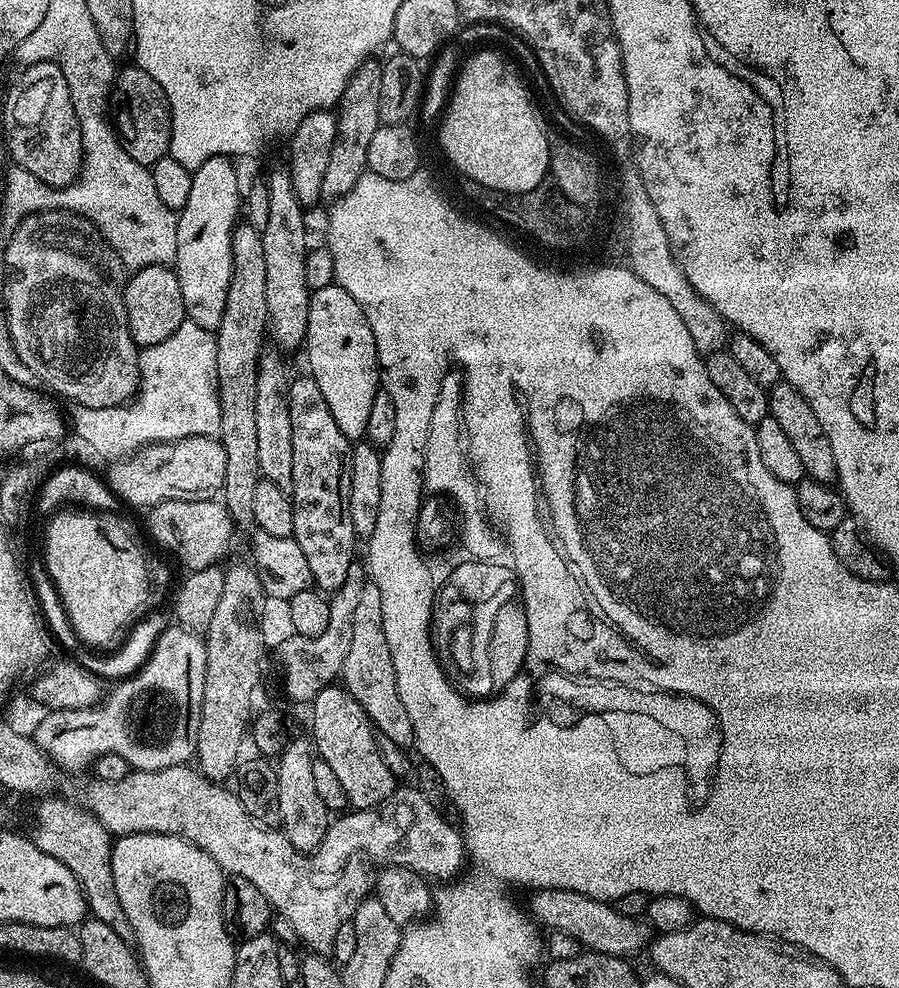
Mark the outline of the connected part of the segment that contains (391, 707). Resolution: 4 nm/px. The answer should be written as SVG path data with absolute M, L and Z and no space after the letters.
M366 582L362 586L362 595L354 613L354 639L350 642L350 654L346 654L344 671L342 673L343 687L356 701L370 718L372 727L385 741L404 748L414 741L414 726L410 726L410 714L406 714L406 706L402 706L402 698L398 698L398 682L394 674L394 658L390 658L390 645L386 643L386 630L382 630L382 597L378 594L378 586Z

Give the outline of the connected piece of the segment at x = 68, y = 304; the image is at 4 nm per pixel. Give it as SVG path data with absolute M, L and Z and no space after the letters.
M53 210L51 212L31 212L15 225L12 237L4 248L4 264L12 273L4 284L4 316L3 323L7 324L14 350L21 362L32 371L37 381L45 380L60 396L65 396L72 404L94 406L95 408L113 408L119 404L127 404L136 394L133 387L137 384L137 370L135 364L140 361L138 346L132 340L128 329L128 311L124 305L124 286L126 283L126 269L119 252L97 228L77 212L67 210Z

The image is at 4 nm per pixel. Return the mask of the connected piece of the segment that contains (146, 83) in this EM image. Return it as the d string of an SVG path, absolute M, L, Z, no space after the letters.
M129 66L117 71L110 91L110 116L114 121L116 135L134 162L151 166L169 155L172 115L168 109L168 99L162 86L158 86L158 82L154 82L146 70Z

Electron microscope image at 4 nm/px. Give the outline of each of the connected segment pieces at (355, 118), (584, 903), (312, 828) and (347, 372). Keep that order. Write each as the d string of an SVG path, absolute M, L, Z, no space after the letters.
M376 58L365 60L364 65L348 80L338 105L338 121L334 150L330 150L330 162L326 166L326 178L322 178L322 197L335 202L344 196L368 167L368 151L374 139L374 130L381 126L380 118L380 69L381 61Z
M538 888L529 896L532 896L528 900L531 919L541 929L578 938L581 949L601 952L607 956L627 957L628 952L634 951L640 944L640 924L635 919L618 914L611 903L595 900L574 890L557 888Z
M289 739L276 764L278 778L278 810L280 811L279 831L300 852L312 852L322 842L330 823L330 813L322 806L314 787L314 748L307 739Z
M335 282L315 289L309 295L307 348L307 371L316 379L326 397L326 406L330 406L338 430L342 430L348 440L363 441L368 434L366 421L370 419L374 394L382 388L380 363L374 330L370 330L362 306L358 306L358 302L354 302L354 298L350 298L350 294Z

